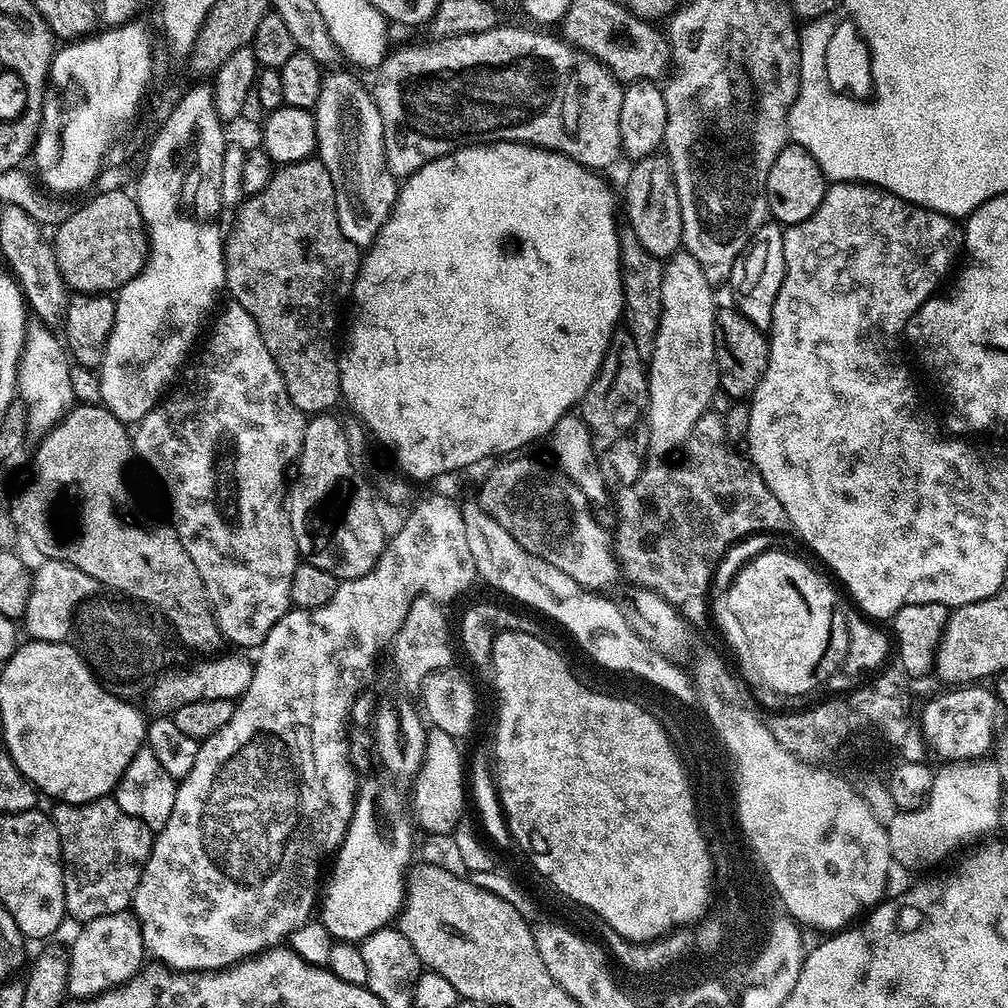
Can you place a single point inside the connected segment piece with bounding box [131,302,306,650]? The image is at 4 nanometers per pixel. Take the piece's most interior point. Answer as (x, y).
(221, 445)

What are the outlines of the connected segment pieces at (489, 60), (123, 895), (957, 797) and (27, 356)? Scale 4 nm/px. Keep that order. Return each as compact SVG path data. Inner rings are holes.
M497 26L489 32L468 32L465 36L446 36L432 38L429 44L412 44L409 48L389 51L379 68L375 69L376 85L371 85L372 97L376 99L378 114L382 114L382 134L384 135L384 153L386 166L397 178L413 176L422 166L434 162L438 158L448 156L461 146L470 144L495 144L498 140L512 140L515 144L533 144L535 148L548 148L552 152L560 152L569 156L574 162L584 164L593 170L604 170L616 159L621 159L620 119L622 118L622 94L624 88L620 81L608 73L592 56L572 47L559 35L547 36L547 31L531 32L528 28L504 28Z
M114 798L85 804L57 803L50 815L58 830L64 862L64 911L77 922L131 909L132 895L152 853L154 834L138 818L126 814Z
M980 757L947 761L942 768L935 771L932 779L931 794L927 803L918 811L895 811L890 822L887 821L887 838L893 861L906 868L928 868L944 859L964 839L970 840L980 834L992 831L1000 822L1000 806L1002 804L1001 771L995 759Z
M32 318L24 330L24 348L20 352L20 365L16 367L16 390L19 403L28 415L28 431L33 437L43 437L52 431L74 407L70 390L70 357L61 337L51 332L43 320Z

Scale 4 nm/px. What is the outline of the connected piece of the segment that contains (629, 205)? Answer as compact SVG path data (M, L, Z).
M644 157L632 166L624 190L624 204L627 225L634 230L638 242L652 256L666 260L683 245L681 208L671 165L665 157L658 157Z

